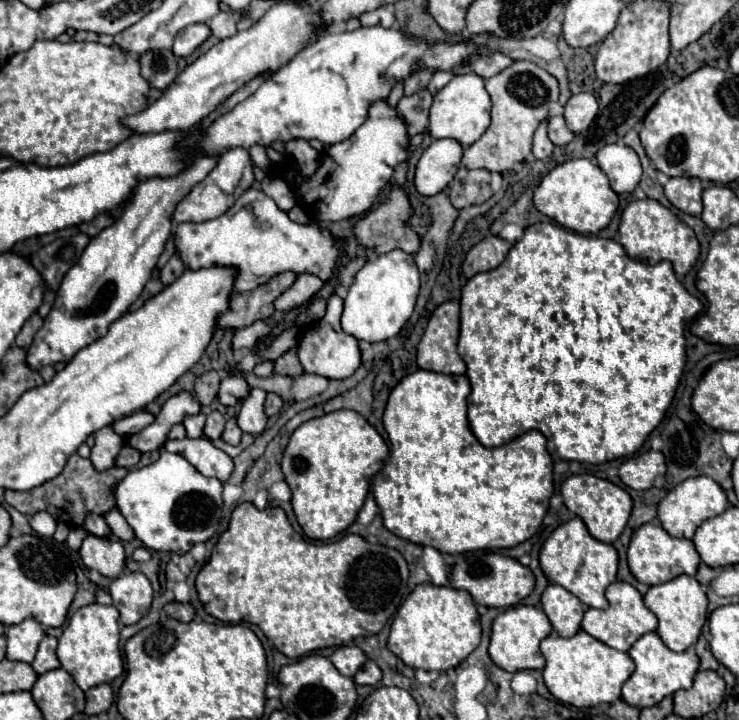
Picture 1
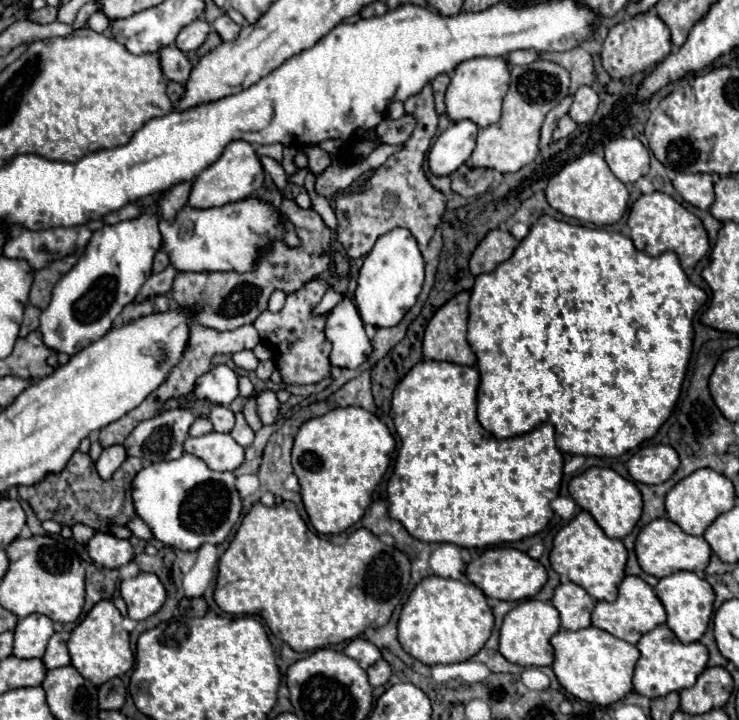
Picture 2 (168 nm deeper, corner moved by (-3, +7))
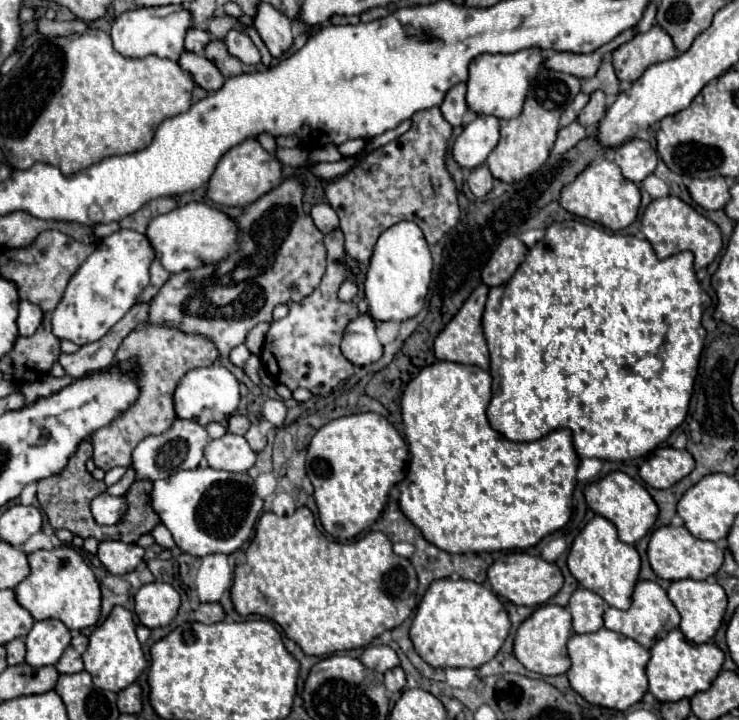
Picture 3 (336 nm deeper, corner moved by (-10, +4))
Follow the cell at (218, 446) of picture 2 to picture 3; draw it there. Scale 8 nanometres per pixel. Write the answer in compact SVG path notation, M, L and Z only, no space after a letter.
M227 432L223 438L207 444L205 462L215 470L247 472L255 464L255 452L249 448L243 436Z

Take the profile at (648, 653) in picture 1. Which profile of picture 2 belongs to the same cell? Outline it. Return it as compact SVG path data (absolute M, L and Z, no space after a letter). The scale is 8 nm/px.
M658 625L652 631L644 633L636 647L640 651L640 659L636 663L632 685L636 693L650 699L692 687L696 683L696 677L708 665L708 649L702 643L688 643L688 645L680 643L666 625Z

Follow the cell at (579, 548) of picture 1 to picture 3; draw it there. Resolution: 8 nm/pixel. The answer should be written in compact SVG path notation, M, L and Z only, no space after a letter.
M595 516L581 530L581 534L575 538L575 542L569 550L567 566L581 586L599 594L609 606L619 608L619 610L627 610L631 606L631 594L633 594L635 582L639 578L641 558L639 558L639 552L635 550L635 546L625 544L617 538L617 528L607 518Z

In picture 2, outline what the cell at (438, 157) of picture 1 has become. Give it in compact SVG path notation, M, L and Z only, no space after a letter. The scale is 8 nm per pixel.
M458 121L448 127L432 145L428 153L428 167L432 175L444 177L454 173L474 151L478 125L472 121Z

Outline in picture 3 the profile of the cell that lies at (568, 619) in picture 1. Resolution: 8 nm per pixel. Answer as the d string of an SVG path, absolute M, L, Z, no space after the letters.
M579 586L569 600L569 612L573 616L573 630L577 634L597 632L603 628L605 600L595 592Z

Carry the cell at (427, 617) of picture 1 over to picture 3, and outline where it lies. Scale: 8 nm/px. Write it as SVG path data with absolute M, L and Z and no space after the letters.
M443 578L425 592L411 624L411 640L417 654L433 668L479 668L499 652L509 630L509 614L487 586Z

